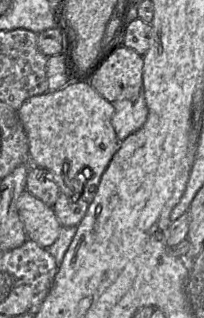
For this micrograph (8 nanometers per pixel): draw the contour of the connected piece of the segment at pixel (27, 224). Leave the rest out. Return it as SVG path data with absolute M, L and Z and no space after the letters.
M25 190L17 201L17 209L28 239L43 248L57 240L62 226L52 207Z

